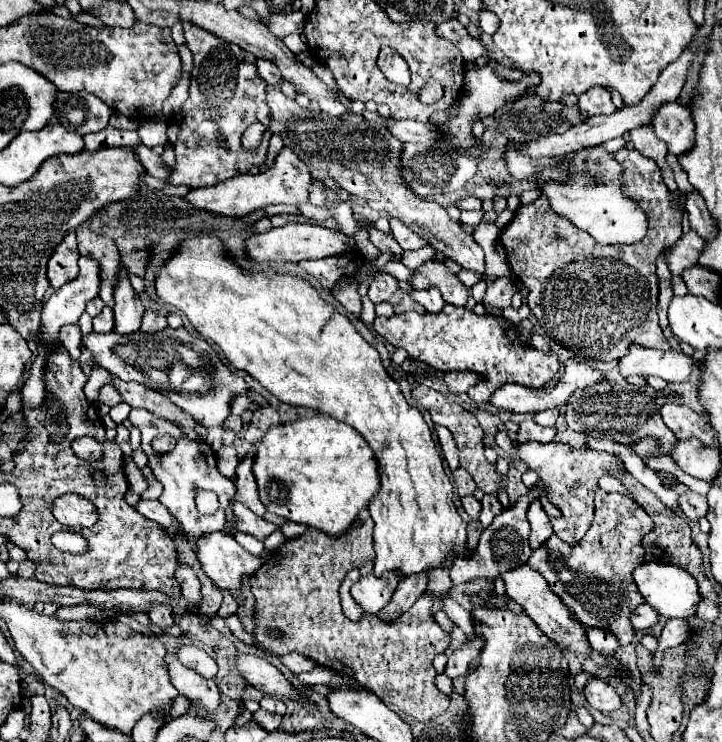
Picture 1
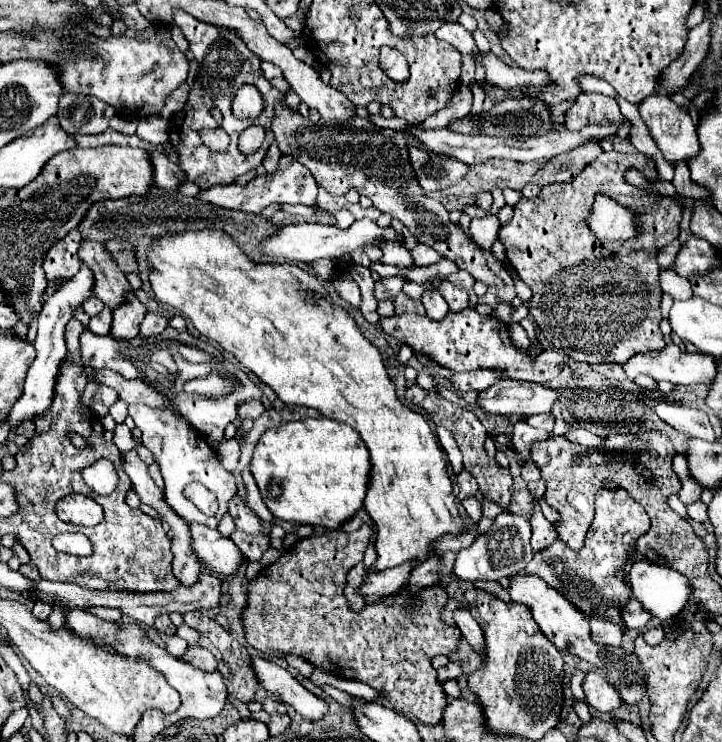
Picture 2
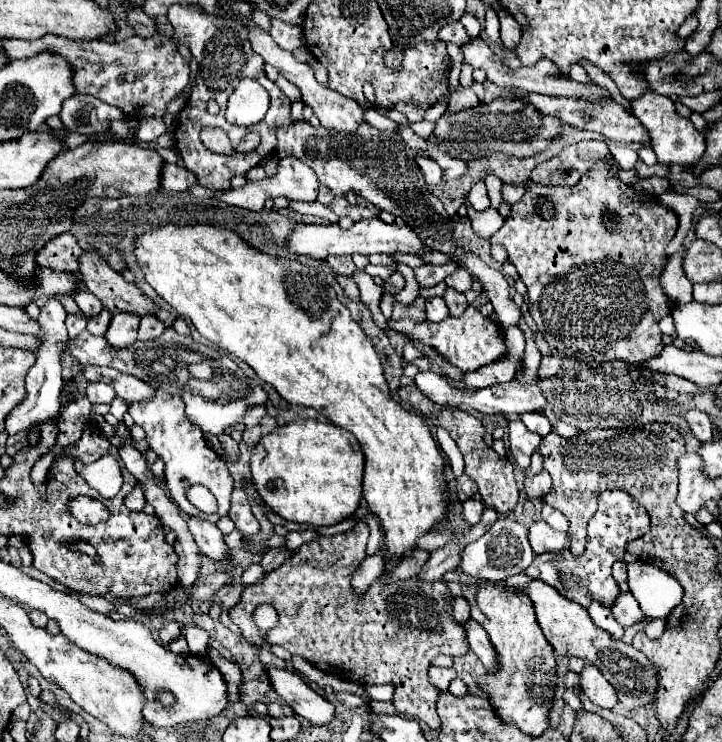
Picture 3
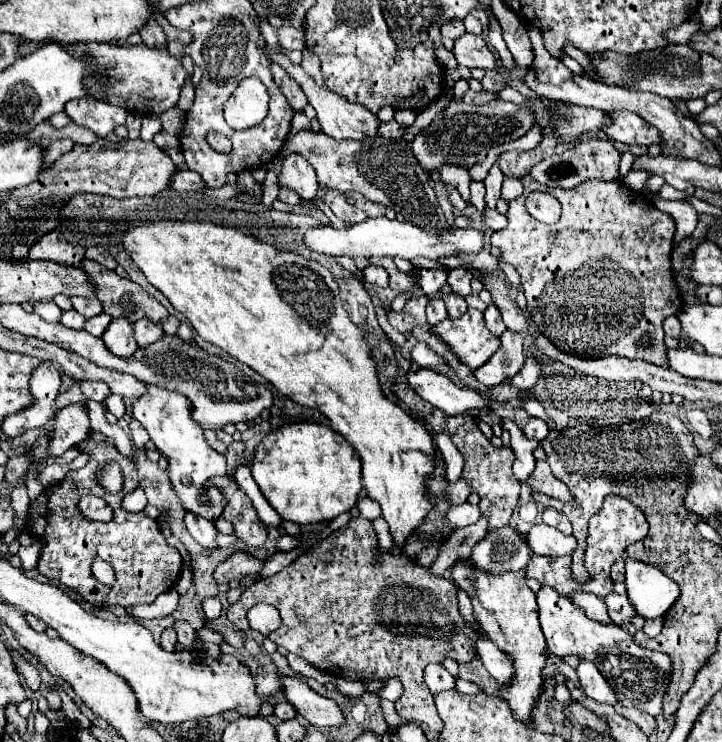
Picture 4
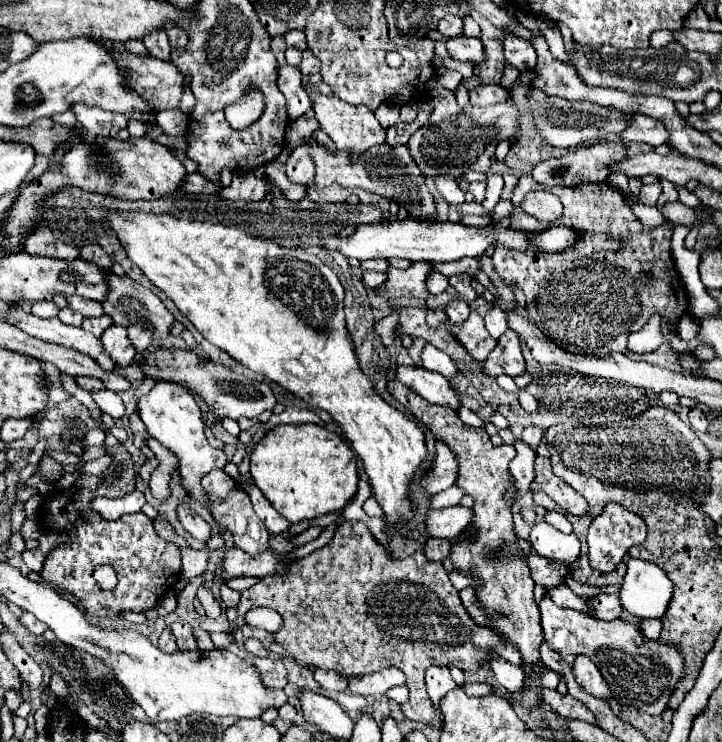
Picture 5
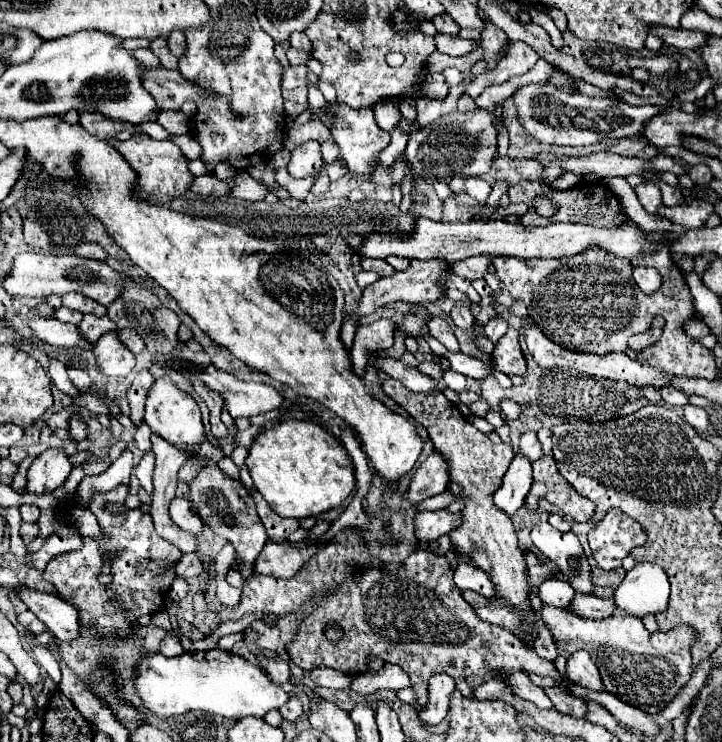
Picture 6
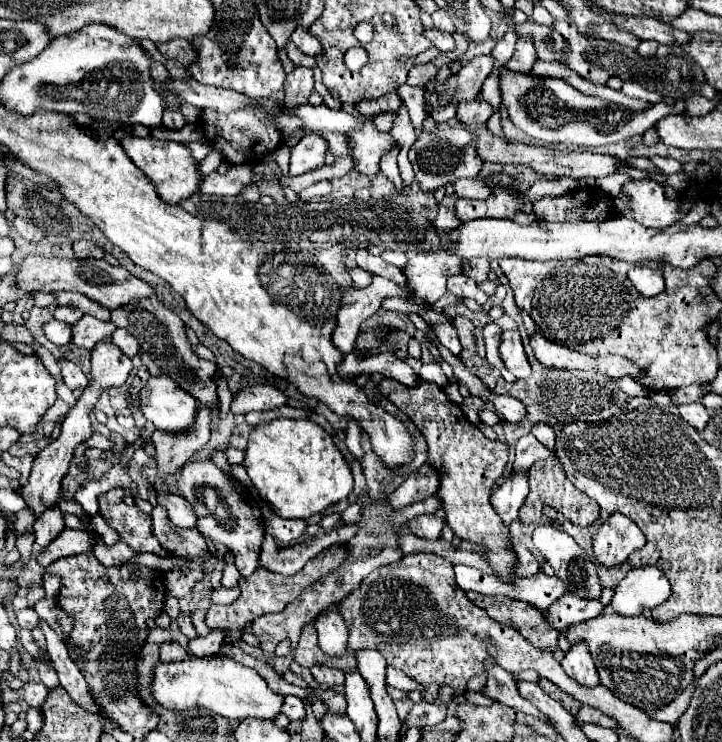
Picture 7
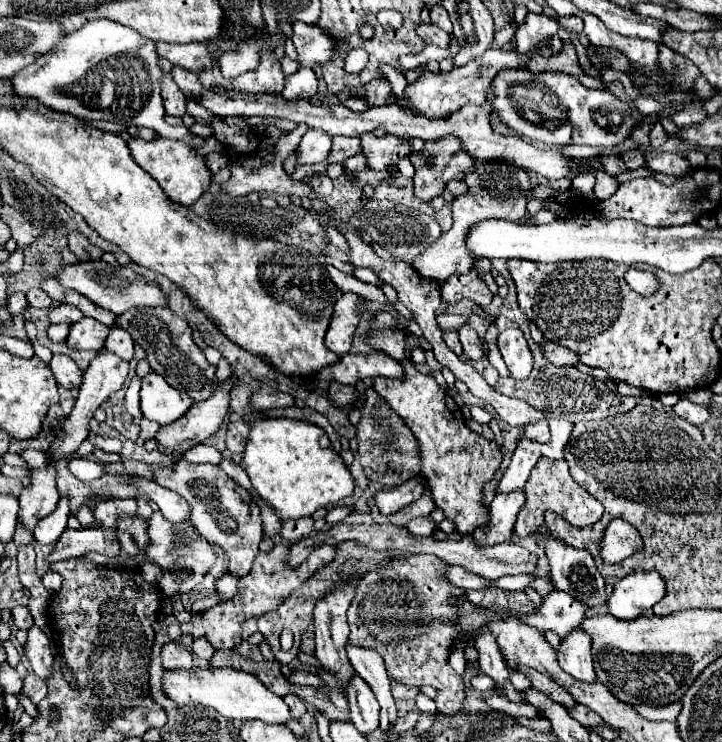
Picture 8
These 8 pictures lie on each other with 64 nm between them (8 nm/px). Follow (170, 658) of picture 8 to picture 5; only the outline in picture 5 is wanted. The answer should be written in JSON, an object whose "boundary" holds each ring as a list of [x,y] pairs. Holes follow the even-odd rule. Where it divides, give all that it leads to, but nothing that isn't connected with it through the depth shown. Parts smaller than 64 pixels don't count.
{"boundary":[[[170,626],[164,628],[162,636],[160,636],[160,640],[158,640],[158,646],[160,646],[160,650],[164,650],[164,652],[168,652],[168,654],[172,654],[172,652],[178,650],[176,638],[174,638]]]}

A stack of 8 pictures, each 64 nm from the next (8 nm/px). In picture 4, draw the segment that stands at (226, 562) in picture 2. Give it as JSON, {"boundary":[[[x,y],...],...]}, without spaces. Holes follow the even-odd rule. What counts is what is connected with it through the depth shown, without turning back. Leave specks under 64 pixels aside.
{"boundary":[[[186,512],[184,516],[184,524],[188,528],[188,532],[192,534],[192,538],[202,544],[202,546],[216,546],[216,528],[214,528],[214,522],[206,520],[206,518],[200,518],[192,512]]]}

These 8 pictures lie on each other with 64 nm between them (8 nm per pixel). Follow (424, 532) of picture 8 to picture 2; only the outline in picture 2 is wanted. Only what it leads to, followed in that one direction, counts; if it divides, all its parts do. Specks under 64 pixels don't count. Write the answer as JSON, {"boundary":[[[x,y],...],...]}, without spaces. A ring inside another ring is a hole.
{"boundary":[[[466,498],[464,500],[464,510],[472,518],[472,522],[478,522],[482,518],[482,504],[476,498]]]}

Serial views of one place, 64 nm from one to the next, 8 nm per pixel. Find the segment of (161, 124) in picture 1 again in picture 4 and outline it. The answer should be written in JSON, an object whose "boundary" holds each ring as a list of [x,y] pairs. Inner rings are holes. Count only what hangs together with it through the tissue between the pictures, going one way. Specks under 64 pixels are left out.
{"boundary":[[[144,116],[142,118],[142,132],[140,132],[140,138],[142,140],[152,140],[156,132],[160,132],[160,120],[158,116]]]}

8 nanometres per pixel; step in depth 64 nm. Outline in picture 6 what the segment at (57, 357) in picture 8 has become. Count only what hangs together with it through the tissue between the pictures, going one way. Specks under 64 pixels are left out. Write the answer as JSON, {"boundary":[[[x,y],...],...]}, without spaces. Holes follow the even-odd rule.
{"boundary":[[[68,368],[68,374],[70,374],[72,384],[74,384],[78,390],[82,390],[82,392],[92,384],[90,376],[88,376],[84,370],[80,370],[80,368]]]}

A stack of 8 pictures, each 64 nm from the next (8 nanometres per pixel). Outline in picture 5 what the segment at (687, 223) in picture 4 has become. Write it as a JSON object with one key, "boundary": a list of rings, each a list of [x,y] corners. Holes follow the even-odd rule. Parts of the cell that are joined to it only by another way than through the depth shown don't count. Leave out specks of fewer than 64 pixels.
{"boundary":[[[668,202],[664,206],[662,214],[666,218],[670,218],[672,222],[676,222],[676,224],[684,224],[684,226],[692,226],[694,224],[694,212],[692,212],[692,208],[684,206],[682,202]]]}

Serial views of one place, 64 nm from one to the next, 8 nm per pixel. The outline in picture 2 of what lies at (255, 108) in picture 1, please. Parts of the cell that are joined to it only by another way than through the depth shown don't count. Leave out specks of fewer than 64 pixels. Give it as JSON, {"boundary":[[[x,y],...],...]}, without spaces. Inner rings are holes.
{"boundary":[[[174,10],[174,16],[172,16],[172,24],[178,26],[184,34],[184,38],[188,40],[190,44],[190,52],[194,54],[194,60],[198,62],[198,68],[196,68],[196,78],[192,82],[192,88],[190,88],[190,96],[188,96],[188,102],[186,106],[180,110],[180,114],[174,114],[172,120],[170,120],[170,142],[174,146],[174,150],[178,152],[180,156],[180,168],[184,170],[186,178],[190,182],[196,182],[202,190],[208,190],[212,186],[226,186],[226,184],[232,184],[236,176],[240,174],[246,174],[250,170],[254,170],[258,164],[262,164],[262,158],[266,156],[270,144],[272,144],[272,118],[274,118],[274,106],[278,102],[284,102],[286,96],[276,90],[264,76],[262,76],[262,70],[260,70],[260,58],[256,58],[256,54],[252,54],[244,42],[240,42],[240,36],[238,34],[232,34],[232,30],[220,30],[220,26],[212,26],[212,24],[206,24],[206,22],[200,22],[198,18],[192,18],[188,12],[184,10]],[[242,84],[254,84],[258,86],[258,90],[262,92],[264,100],[266,100],[266,108],[264,112],[248,122],[248,120],[236,120],[232,116],[232,96],[234,92],[242,86]],[[212,108],[218,108],[220,110],[220,118],[214,118],[210,114]],[[252,124],[258,124],[266,130],[266,140],[264,144],[260,146],[260,150],[256,150],[254,154],[250,156],[244,156],[238,152],[238,136]],[[204,126],[216,126],[216,128],[222,128],[228,136],[230,136],[230,150],[224,152],[224,154],[216,154],[216,152],[210,152],[202,140],[200,140],[200,130]]]}

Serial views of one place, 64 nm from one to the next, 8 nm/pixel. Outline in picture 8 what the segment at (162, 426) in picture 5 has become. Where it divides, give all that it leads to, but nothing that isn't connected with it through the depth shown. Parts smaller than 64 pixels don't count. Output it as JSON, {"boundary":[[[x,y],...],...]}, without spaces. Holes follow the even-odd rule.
{"boundary":[[[150,372],[142,378],[140,390],[140,408],[144,418],[154,420],[158,424],[170,424],[176,418],[184,416],[192,406],[192,398],[184,392],[172,388],[160,374]]]}

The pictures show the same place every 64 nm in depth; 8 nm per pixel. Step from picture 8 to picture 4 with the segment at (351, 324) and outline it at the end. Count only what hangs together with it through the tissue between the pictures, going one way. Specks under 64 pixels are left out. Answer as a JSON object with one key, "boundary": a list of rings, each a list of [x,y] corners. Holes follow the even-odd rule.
{"boundary":[[[370,258],[373,265],[379,265],[389,274],[389,287],[396,292],[408,292],[414,286],[420,286],[420,268],[412,268],[412,274],[404,274],[396,268],[396,264],[390,258]]]}

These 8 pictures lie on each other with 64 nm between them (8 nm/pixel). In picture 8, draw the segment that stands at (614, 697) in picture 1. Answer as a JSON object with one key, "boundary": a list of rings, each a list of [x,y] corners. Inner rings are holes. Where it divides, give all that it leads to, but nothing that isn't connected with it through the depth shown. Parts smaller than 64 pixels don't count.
{"boundary":[[[580,626],[576,630],[570,630],[560,640],[558,648],[558,662],[570,676],[582,680],[582,682],[594,682],[594,666],[592,666],[592,638],[588,638],[588,632],[584,632]]]}

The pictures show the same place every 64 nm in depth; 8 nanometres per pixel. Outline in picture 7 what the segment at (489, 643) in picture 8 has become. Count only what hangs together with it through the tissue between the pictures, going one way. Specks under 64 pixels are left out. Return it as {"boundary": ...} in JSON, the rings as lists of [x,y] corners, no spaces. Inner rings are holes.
{"boundary":[[[486,660],[486,674],[488,674],[488,682],[482,688],[482,692],[486,696],[490,696],[490,698],[494,698],[494,700],[498,700],[502,704],[512,706],[518,712],[532,714],[532,716],[538,716],[538,718],[546,720],[546,716],[542,712],[538,712],[528,700],[520,698],[520,692],[516,692],[514,676],[510,672],[504,672],[500,666],[496,666],[496,662]]]}

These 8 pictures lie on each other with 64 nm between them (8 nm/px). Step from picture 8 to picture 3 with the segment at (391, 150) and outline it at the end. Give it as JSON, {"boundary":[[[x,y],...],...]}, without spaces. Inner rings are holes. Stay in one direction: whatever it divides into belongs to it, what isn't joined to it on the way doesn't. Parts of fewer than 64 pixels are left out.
{"boundary":[[[246,22],[246,24],[248,24],[248,30],[250,30],[252,48],[264,58],[266,64],[276,66],[294,86],[300,88],[304,104],[308,104],[308,106],[314,110],[314,114],[318,116],[320,124],[322,124],[326,130],[330,130],[330,132],[356,134],[358,126],[364,122],[364,110],[362,110],[356,102],[352,102],[350,98],[346,98],[346,96],[342,96],[342,94],[338,94],[338,92],[334,92],[334,90],[330,90],[330,88],[324,88],[324,86],[314,78],[314,72],[312,72],[312,68],[310,68],[308,64],[296,62],[290,52],[286,52],[286,50],[282,50],[280,46],[276,46],[276,42],[272,40],[272,36],[266,34],[266,32],[262,32],[254,22]]]}

